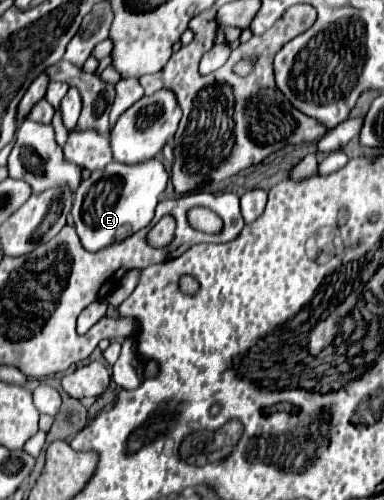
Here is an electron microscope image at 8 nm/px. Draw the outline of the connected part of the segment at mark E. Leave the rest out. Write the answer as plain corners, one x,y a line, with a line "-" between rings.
156,158
134,166
110,162
104,170
94,170
88,180
80,182
72,204
74,228
82,246
88,252
96,252
136,234
140,228
146,228
154,218
154,208
166,188
166,182
168,172

